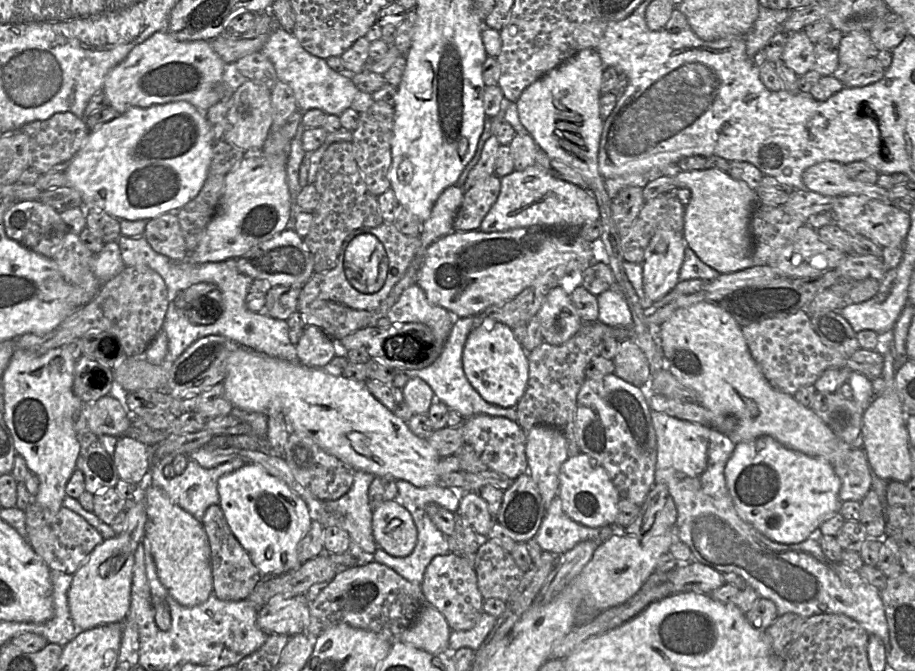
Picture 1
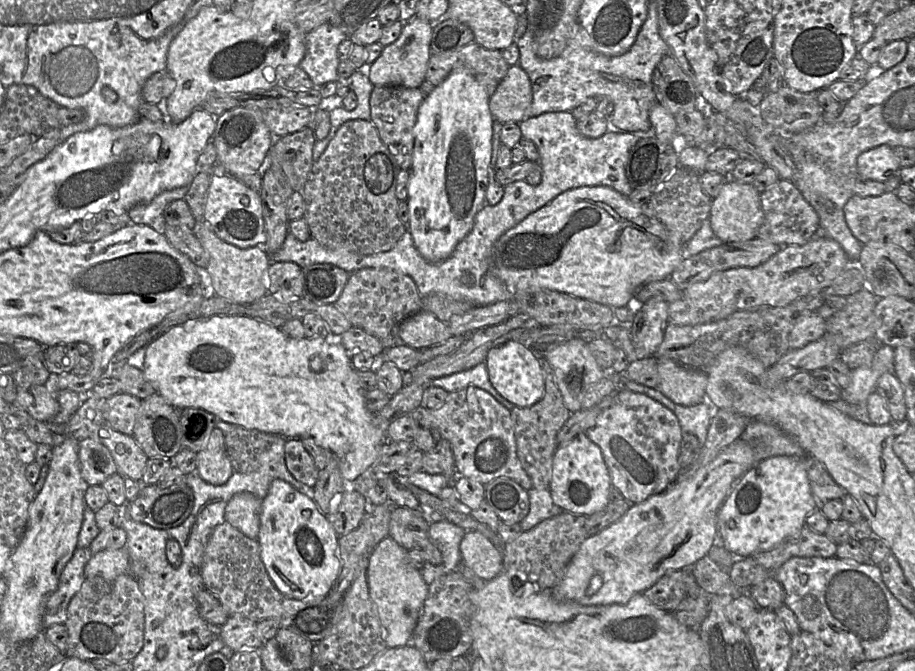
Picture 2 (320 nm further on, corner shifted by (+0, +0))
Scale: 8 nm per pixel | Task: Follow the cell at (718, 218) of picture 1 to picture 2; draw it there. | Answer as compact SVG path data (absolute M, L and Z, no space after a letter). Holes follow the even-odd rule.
M727 175L729 179L722 186L719 194L712 199L709 221L715 235L723 243L743 242L756 238L764 220L760 205L760 194L751 183L740 183Z

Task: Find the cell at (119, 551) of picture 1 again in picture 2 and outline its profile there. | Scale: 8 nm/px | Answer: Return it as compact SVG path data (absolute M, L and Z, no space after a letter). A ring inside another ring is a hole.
M125 547L104 550L91 556L84 568L86 580L103 578L113 580L119 575L129 574L130 557Z

